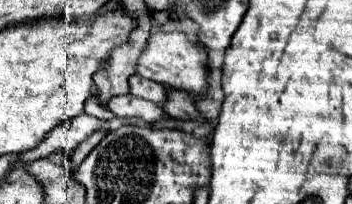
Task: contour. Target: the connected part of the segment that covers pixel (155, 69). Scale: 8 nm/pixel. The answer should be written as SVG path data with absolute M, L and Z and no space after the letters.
M155 32L147 40L147 48L139 56L137 74L149 80L161 82L165 86L185 90L193 96L203 96L207 92L207 78L209 78L209 56L207 48L201 46L197 40L191 40L183 32Z

